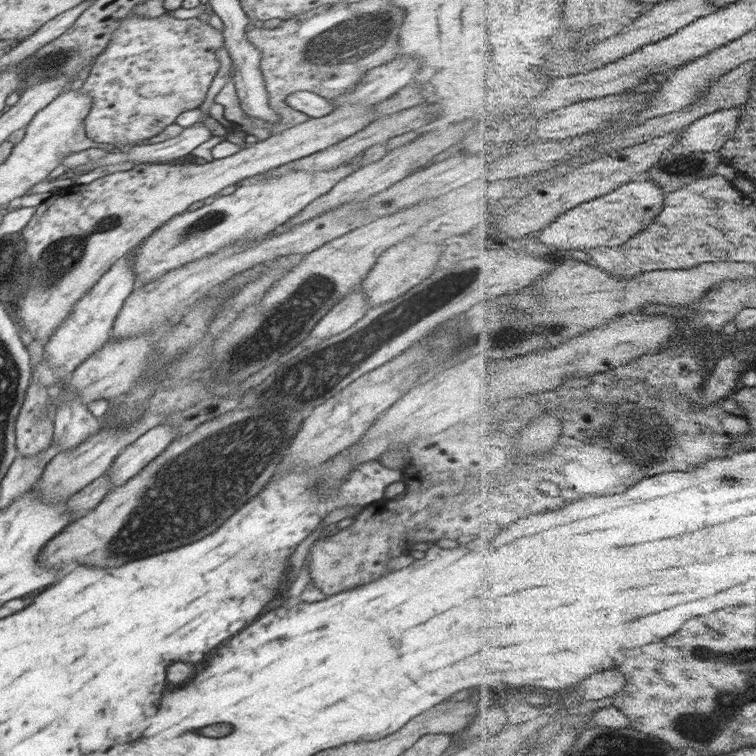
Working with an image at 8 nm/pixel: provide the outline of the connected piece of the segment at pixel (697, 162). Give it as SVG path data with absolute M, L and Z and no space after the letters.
M721 151L668 154L651 169L650 178L657 180L669 194L701 178L714 176L723 162Z

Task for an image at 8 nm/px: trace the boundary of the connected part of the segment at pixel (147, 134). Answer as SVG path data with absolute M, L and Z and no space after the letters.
M134 8L120 21L120 26L114 30L111 34L110 40L107 42L105 49L97 55L95 63L92 66L88 78L84 81L83 86L79 89L80 92L91 96L91 109L88 111L86 118L84 119L84 128L87 137L94 141L100 142L100 144L114 144L116 148L120 150L128 150L138 142L144 142L152 136L160 134L164 128L170 126L175 122L177 116L180 113L185 113L187 110L198 109L204 99L206 98L206 92L211 86L214 76L219 72L221 66L220 61L216 58L216 50L224 47L223 33L218 29L209 25L208 22L194 17L191 19L178 19L174 16L164 13L161 16L155 18L145 18L134 13Z

